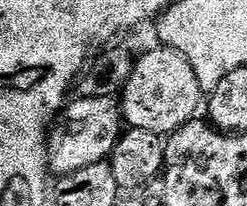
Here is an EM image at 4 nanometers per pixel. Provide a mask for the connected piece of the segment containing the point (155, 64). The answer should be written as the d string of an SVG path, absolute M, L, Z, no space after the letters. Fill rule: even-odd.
M158 46L157 51L149 51L145 56L138 58L133 65L133 72L127 81L125 90L119 96L121 113L124 122L135 129L147 129L151 133L165 137L177 131L184 123L190 122L197 111L197 106L202 106L203 92L199 81L195 77L195 69L187 65L187 61L177 51L171 51L167 47Z

